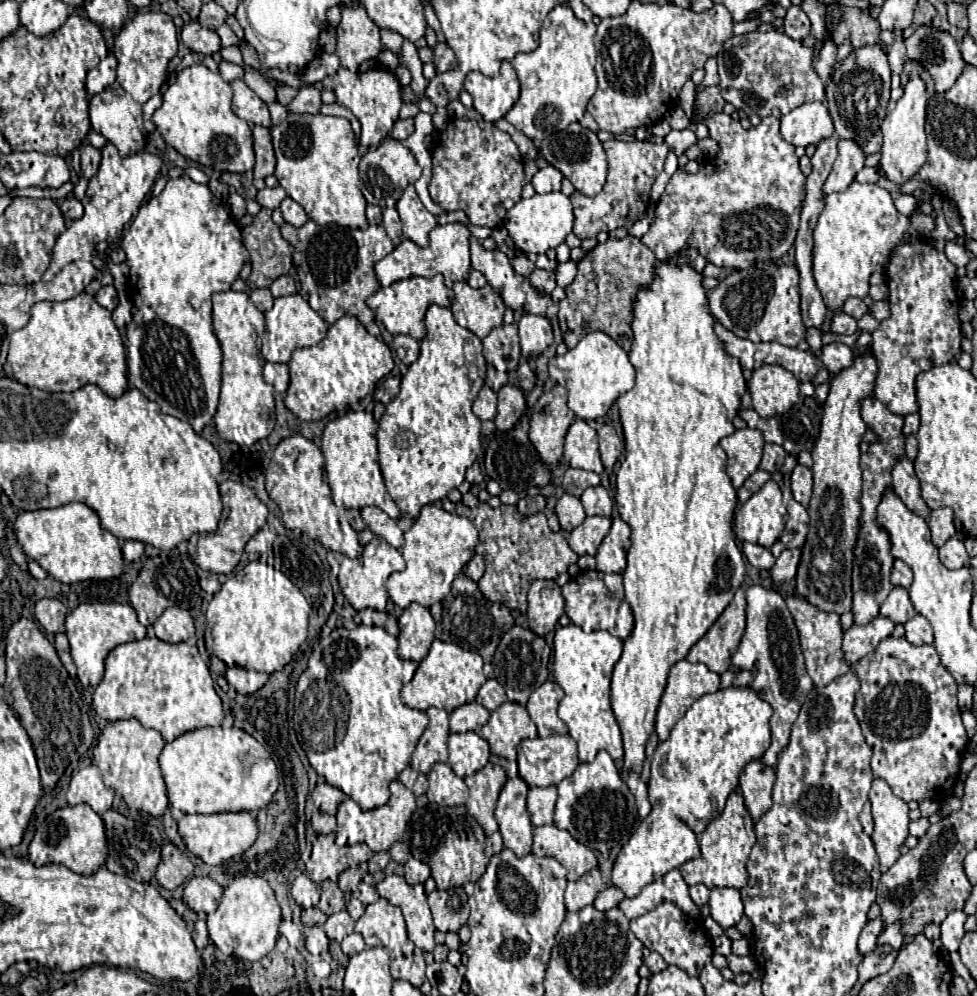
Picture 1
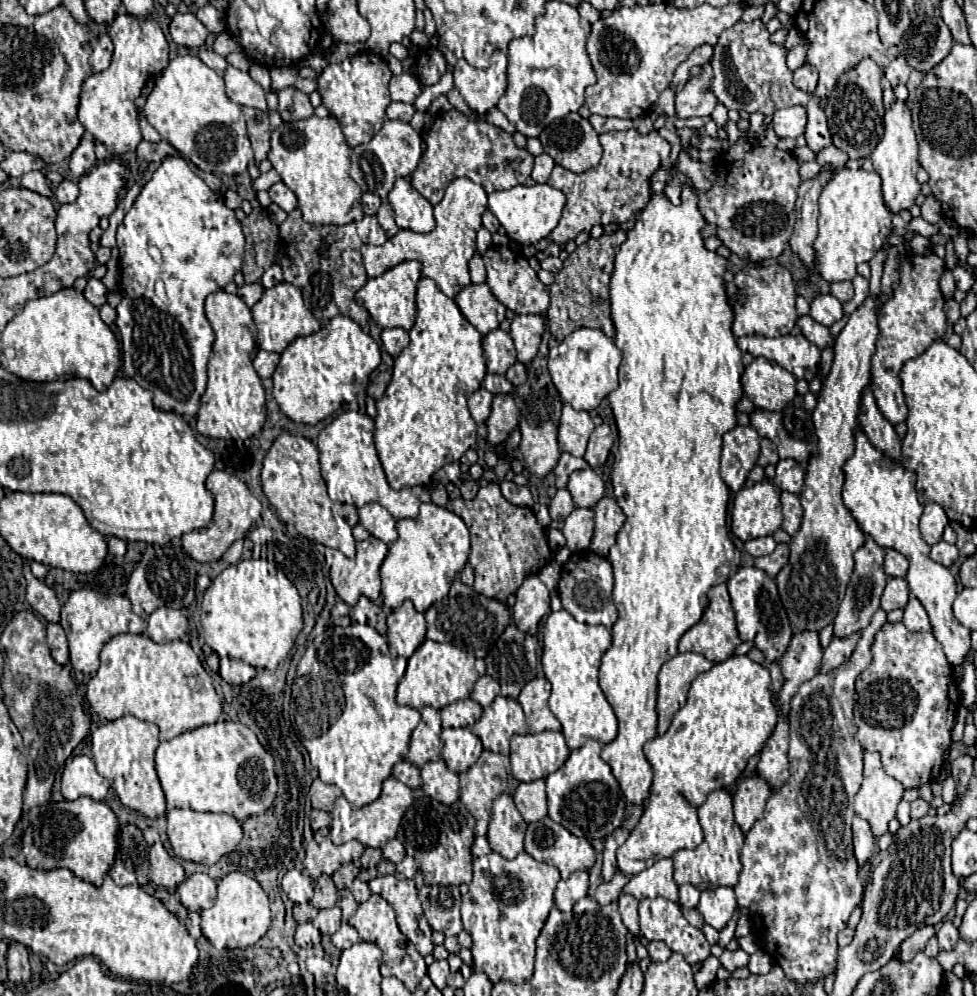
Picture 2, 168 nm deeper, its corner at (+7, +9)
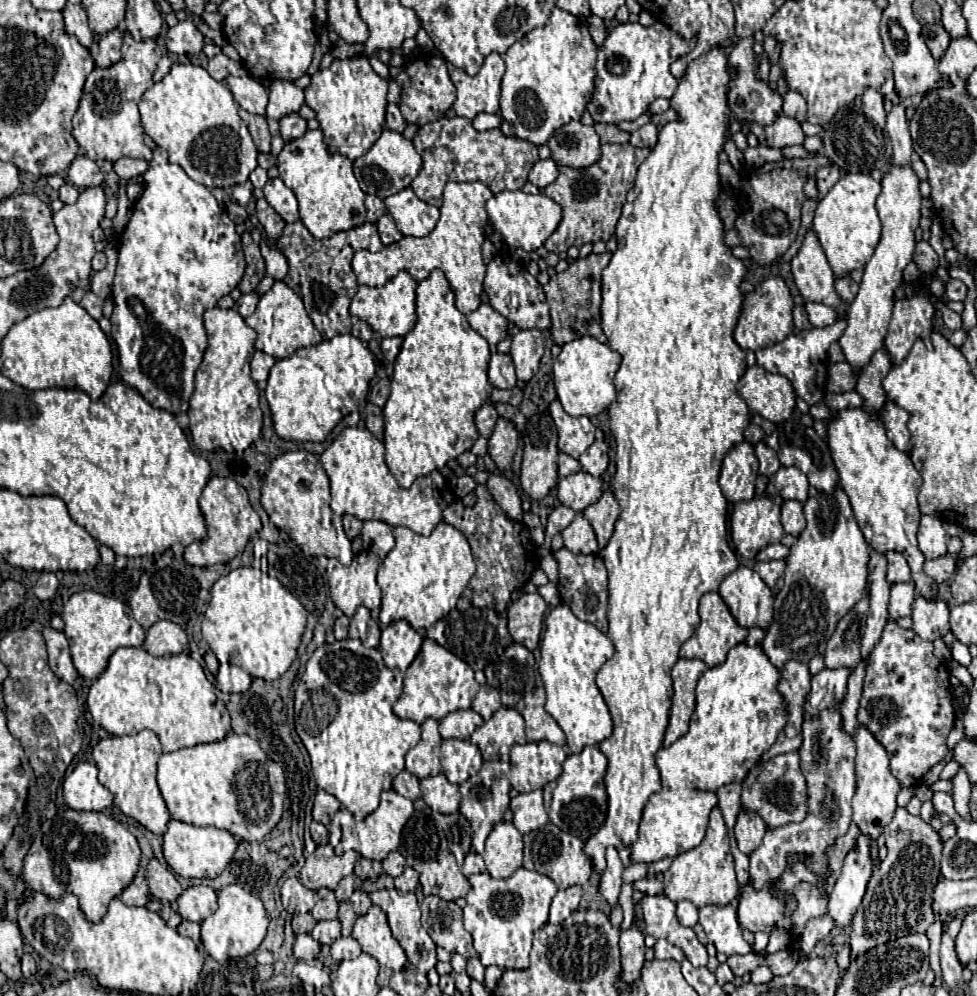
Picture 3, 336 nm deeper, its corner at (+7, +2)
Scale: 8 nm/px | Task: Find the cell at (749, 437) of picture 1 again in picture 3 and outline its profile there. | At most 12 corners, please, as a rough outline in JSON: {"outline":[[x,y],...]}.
{"outline":[[743,441],[723,459],[719,485],[729,503],[755,497],[757,457]]}

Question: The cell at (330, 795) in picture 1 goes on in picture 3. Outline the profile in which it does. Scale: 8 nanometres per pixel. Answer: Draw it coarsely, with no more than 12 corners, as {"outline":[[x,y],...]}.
{"outline":[[317,791],[313,819],[329,825],[341,803],[325,791]]}

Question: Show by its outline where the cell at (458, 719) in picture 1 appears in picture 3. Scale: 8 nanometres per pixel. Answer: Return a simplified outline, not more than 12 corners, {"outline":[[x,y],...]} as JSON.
{"outline":[[473,709],[439,721],[443,739],[469,739],[483,719]]}

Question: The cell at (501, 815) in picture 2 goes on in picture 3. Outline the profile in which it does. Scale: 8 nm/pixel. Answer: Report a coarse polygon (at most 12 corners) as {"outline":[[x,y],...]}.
{"outline":[[497,823],[485,841],[485,867],[507,879],[523,863],[513,823]]}

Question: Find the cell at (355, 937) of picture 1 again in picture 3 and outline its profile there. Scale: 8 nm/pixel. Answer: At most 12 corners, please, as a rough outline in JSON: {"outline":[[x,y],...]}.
{"outline":[[339,937],[331,945],[335,961],[355,959],[361,947],[353,937]]}

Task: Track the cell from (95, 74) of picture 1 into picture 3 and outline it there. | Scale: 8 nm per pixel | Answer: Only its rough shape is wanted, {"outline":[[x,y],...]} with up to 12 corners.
{"outline":[[123,25],[99,39],[97,67],[121,59]]}

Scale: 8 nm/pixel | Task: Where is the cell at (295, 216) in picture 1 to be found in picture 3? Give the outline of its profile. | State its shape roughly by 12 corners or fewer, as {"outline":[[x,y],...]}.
{"outline":[[279,179],[263,187],[269,205],[287,221],[297,223],[297,199]]}

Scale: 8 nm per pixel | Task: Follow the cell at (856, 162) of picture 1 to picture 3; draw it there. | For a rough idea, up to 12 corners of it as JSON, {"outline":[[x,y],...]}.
{"outline":[[809,229],[791,261],[805,301],[829,305],[839,317],[847,303]]}

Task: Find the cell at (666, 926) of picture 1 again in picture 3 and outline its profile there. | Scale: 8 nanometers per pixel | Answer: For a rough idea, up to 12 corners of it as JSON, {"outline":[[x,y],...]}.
{"outline":[[665,895],[641,899],[645,931],[681,947],[693,967],[707,949],[675,917]]}

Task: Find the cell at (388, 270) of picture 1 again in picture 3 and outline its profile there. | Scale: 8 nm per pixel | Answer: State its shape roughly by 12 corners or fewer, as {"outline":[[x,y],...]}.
{"outline":[[449,181],[427,237],[355,253],[359,285],[399,271],[441,269],[457,309],[481,305],[485,203],[481,181]]}

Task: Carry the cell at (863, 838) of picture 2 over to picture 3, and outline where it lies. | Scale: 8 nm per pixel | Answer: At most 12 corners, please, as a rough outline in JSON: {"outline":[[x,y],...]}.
{"outline":[[869,839],[845,857],[827,915],[847,929],[871,877]]}

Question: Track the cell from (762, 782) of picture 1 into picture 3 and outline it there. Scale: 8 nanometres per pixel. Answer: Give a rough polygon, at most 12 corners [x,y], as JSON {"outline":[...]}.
{"outline":[[741,811],[735,825],[739,851],[753,853],[767,827],[757,813]]}

